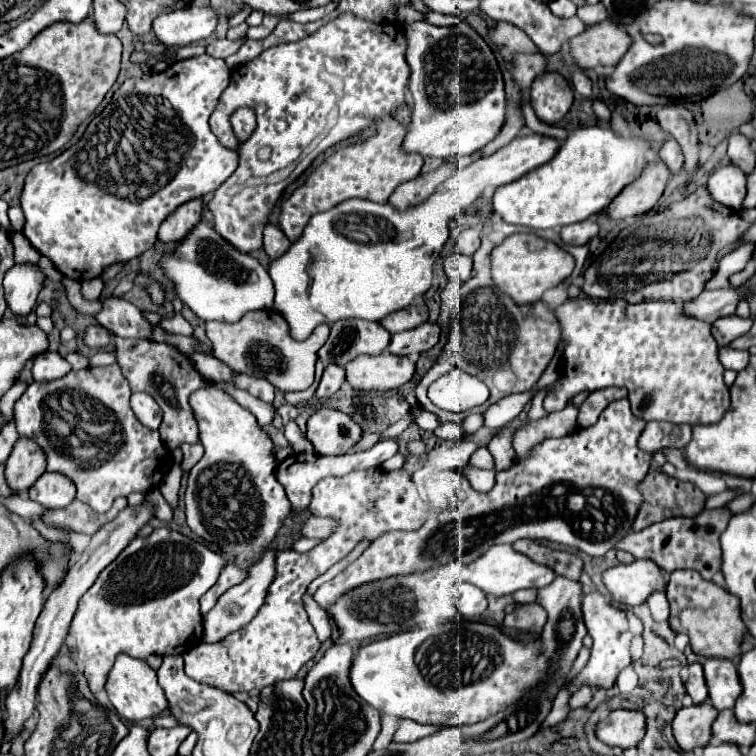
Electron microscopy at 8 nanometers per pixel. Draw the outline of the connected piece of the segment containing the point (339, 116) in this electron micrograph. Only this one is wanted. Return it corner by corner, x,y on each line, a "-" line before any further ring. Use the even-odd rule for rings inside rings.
342,14
330,24
324,24
312,36
298,42
278,44
274,48
268,48
252,62
232,70
230,86
220,96
220,102
210,116
210,128
218,136
222,146
240,152
240,164
236,172
226,180
226,184
222,184
222,188
214,192
212,202
206,204
208,210
214,214
214,230
232,248
236,248
242,254
252,254
254,250
262,248
262,230
282,190
288,184
292,184
320,152
324,152
332,144
352,134
358,134
366,126
374,124
376,118
388,118
390,112
394,112
404,102
404,88
410,78
408,76
410,68
406,64
404,52
406,52
406,40
404,40
404,28
400,24
374,24
374,22
358,20
356,16
-
242,106
252,108
258,120
252,138
244,144
238,142
230,124
230,114
-
284,168
288,168
290,174
282,182
258,184
260,178
266,178
272,172

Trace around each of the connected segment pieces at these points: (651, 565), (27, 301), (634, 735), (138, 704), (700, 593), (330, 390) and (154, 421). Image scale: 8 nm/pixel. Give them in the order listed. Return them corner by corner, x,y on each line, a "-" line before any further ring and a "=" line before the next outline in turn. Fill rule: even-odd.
634,560
632,564
618,564
606,570
604,584
616,602
624,606
640,606
664,586
664,580
656,562
=
16,264
4,276
4,292
8,308
16,318
28,316
36,306
36,296
46,276
38,264
=
612,710
610,716
602,722
598,722
598,726
596,726
596,736
604,744
608,744
612,748
622,748
622,750
634,748
644,738
644,734
646,734
646,716
642,712
634,712
634,710
=
118,656
114,668
110,670
110,682
106,684
108,698
116,712
124,720
140,722
146,718
156,718
168,710
168,700
156,682
156,670
152,670
144,660
132,660
130,656
=
690,570
672,572
666,594
670,602
670,628
674,632
688,634
694,654
726,660
738,660
742,656
740,646
746,634
746,626
740,618
740,600
736,596
732,596
724,588
718,588
714,582
702,580
698,572
=
330,364
326,366
324,374
322,374
322,380
316,388
316,396
318,398
324,398
324,396
332,396
340,384
344,382
344,368
338,368
338,364
=
138,392
138,394
132,394
130,398
130,408
134,410
136,418
146,426
146,428
158,428
160,426
160,420
162,420
162,410
160,406
152,400
150,394
144,394
144,392

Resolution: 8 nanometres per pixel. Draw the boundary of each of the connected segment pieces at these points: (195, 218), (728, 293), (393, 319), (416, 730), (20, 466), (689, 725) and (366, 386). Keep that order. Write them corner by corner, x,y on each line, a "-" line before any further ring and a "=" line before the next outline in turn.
190,200
182,208
174,212
174,216
168,216
164,224
158,230
158,240
164,244
180,242
188,236
188,232
200,222
202,214
202,200
=
722,288
722,290
704,290
694,300
688,300
682,304
684,316
698,318
704,322
714,322
718,318
730,316
736,310
736,304
740,300
740,294
750,294
746,288
=
416,304
416,306
408,306
404,310
398,310
394,314
388,314
380,324
390,332
404,332
404,330
412,330
420,324
424,324
428,320
428,308
424,304
=
400,720
398,722
398,730
394,732
392,740
394,742
412,742
412,740
418,740
418,738
424,738
432,732
436,732
440,726
424,726
424,724
416,724
414,720
=
18,438
10,458
6,462
6,482
18,494
28,492
28,488
46,472
44,450
28,438
=
706,700
702,704
694,704
690,708
678,710
672,728
674,738
682,750
696,750
704,748
712,736
712,722
718,716
718,710
=
388,350
378,354
378,356
358,356
352,362
346,364
346,382
354,388
354,390
392,390
392,388
400,388
402,384
406,384
414,374
414,362
410,362
410,358
406,356
394,356

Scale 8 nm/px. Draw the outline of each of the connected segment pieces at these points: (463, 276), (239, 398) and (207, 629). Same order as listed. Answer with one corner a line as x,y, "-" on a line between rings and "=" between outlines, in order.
452,254
444,262
444,272
448,274
450,280
466,282
472,272
472,258
468,258
464,254
=
218,384
218,386
222,386
226,392
230,392
230,396
236,398
236,402
238,402
240,406
244,406
246,410
250,410
250,412
256,416
260,428
268,426
268,424
274,420
276,408
274,408
272,404
266,404
266,402
254,398
252,394
248,394
246,390
240,390
240,388
236,388
236,386
230,386
230,384
=
268,550
264,554
264,558
256,566
250,568
250,578
248,580
244,580
242,584
230,588
226,594
220,596
218,604
204,616
204,636
202,636
202,642
210,642
210,644
220,642
228,634
236,632
238,628
244,628
258,614
260,606
266,600
270,580
274,580
274,554
276,554
276,550

